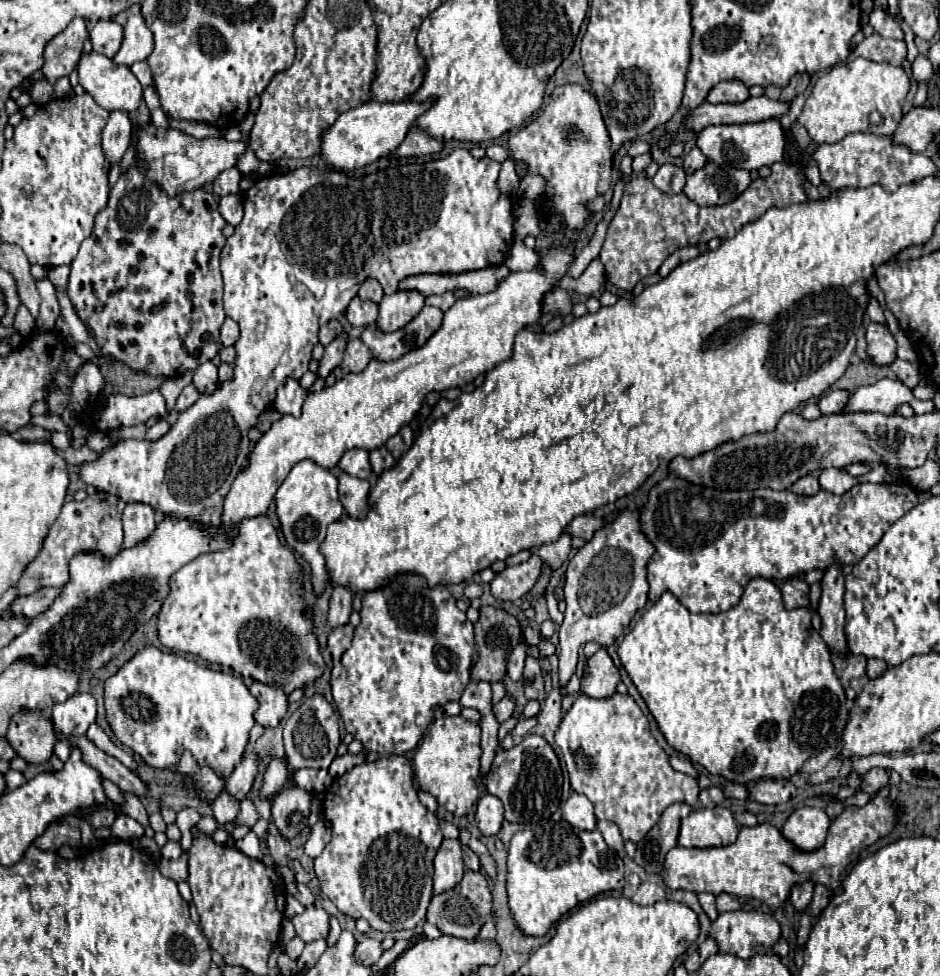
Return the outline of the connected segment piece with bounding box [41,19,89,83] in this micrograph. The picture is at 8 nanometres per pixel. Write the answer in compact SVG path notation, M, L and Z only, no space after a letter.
M73 19L65 31L55 35L45 47L45 65L43 73L49 83L55 83L59 77L69 75L83 53L83 43L87 41L89 33L83 19Z

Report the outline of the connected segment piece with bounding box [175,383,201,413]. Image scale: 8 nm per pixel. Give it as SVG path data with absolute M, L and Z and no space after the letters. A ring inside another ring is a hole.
M191 383L191 385L187 385L183 391L181 391L181 395L179 395L179 399L177 399L177 403L175 403L175 411L177 413L181 413L181 411L185 411L185 409L189 409L197 399L199 399L199 391L195 389L195 385Z

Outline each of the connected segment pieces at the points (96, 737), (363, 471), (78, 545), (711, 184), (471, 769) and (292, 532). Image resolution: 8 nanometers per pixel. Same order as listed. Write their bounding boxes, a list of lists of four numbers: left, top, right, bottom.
[[86,723,137,770],[339,449,371,479],[17,491,125,595],[683,163,749,205],[413,717,481,817],[275,459,343,595]]

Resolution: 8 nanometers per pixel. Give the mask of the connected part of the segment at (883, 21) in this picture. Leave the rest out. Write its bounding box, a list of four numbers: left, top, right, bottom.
[869,9,905,39]

